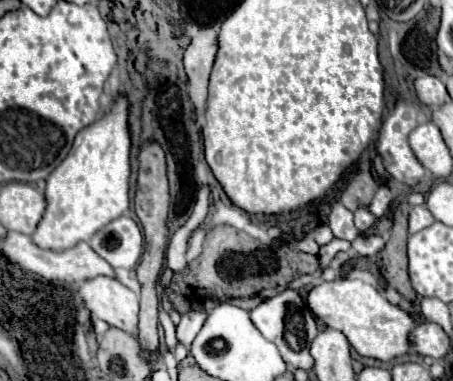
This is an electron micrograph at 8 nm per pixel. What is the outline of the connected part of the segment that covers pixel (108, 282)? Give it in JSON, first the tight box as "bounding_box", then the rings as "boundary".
{"bounding_box":[80,277,140,335],"boundary":[[[94,277],[90,281],[84,281],[80,285],[80,297],[86,301],[86,307],[90,313],[102,321],[106,321],[110,327],[118,327],[120,331],[126,331],[130,335],[138,335],[138,311],[140,311],[140,297],[120,281],[112,277]]]}

